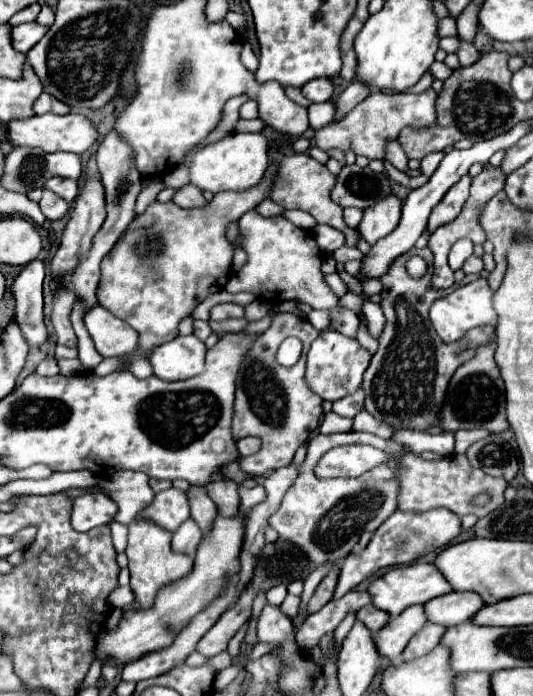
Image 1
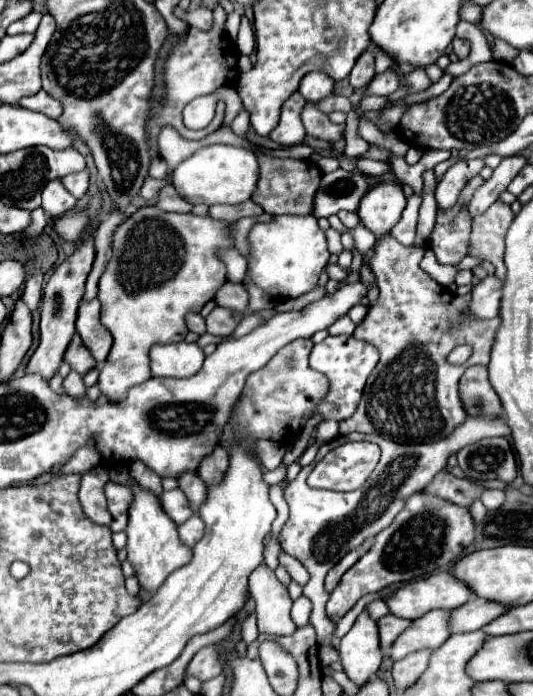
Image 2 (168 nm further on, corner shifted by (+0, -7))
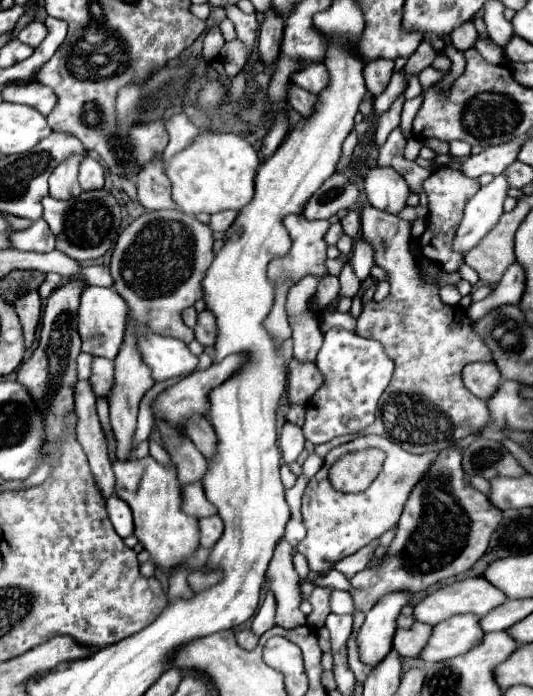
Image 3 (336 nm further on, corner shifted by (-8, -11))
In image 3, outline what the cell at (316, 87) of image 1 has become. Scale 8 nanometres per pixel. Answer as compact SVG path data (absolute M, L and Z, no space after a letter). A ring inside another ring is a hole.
M317 62L305 64L301 70L291 74L291 80L313 94L319 94L327 86L327 70L323 64Z

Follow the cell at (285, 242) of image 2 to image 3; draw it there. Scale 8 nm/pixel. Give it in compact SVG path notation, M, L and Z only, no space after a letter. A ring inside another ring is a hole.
M287 216L285 228L293 240L291 252L283 256L283 260L273 260L269 264L269 276L275 284L283 282L287 276L299 282L305 274L325 276L325 258L327 258L327 242L325 232L329 228L329 220L305 220L303 216Z

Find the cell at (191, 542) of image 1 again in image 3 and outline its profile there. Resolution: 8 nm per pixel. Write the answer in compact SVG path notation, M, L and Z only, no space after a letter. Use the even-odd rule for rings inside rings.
M209 516L209 518L201 518L199 520L199 528L201 528L201 546L203 548L213 548L213 544L221 538L223 534L223 520L219 516Z

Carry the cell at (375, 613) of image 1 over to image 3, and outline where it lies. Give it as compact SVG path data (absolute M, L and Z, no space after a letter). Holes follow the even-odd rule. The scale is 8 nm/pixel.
M415 622L409 630L397 630L393 648L395 648L401 656L417 658L417 656L421 654L421 650L425 648L427 640L431 638L431 632L433 632L433 626L431 626L431 624Z

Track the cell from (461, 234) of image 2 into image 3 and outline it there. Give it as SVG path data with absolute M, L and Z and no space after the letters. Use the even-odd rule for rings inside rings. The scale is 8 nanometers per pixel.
M441 166L437 168L429 178L423 180L423 192L429 198L429 216L427 216L427 230L425 234L419 238L419 246L421 246L421 254L425 258L429 258L431 262L439 264L445 272L455 272L459 268L459 264L463 262L463 256L459 256L457 252L451 252L451 240L455 236L455 228L459 226L461 220L461 212L463 206L467 204L467 200L479 190L479 182L473 178L463 176L463 172L449 168L449 166Z

